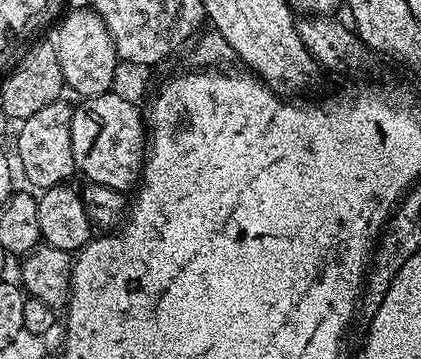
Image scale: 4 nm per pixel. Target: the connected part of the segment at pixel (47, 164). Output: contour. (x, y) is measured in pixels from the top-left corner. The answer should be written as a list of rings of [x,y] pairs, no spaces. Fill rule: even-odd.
[[[60,98],[21,121],[16,138],[16,152],[22,170],[33,189],[54,188],[58,184],[69,181],[68,178],[72,174],[75,175],[77,168],[75,158],[72,156],[73,113],[73,105]]]

